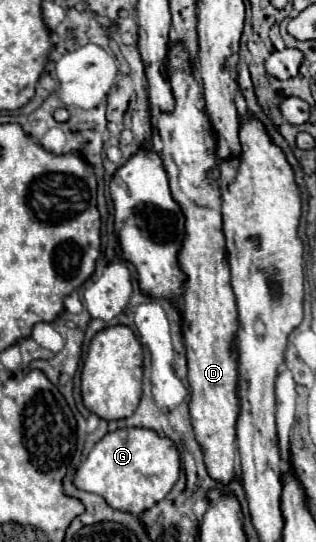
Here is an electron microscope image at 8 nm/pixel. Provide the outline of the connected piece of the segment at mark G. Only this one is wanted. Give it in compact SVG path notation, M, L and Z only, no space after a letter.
M127 427L107 433L81 463L75 473L75 485L83 491L103 495L113 509L141 515L145 509L161 501L179 479L181 453L169 437L161 437L153 429Z

